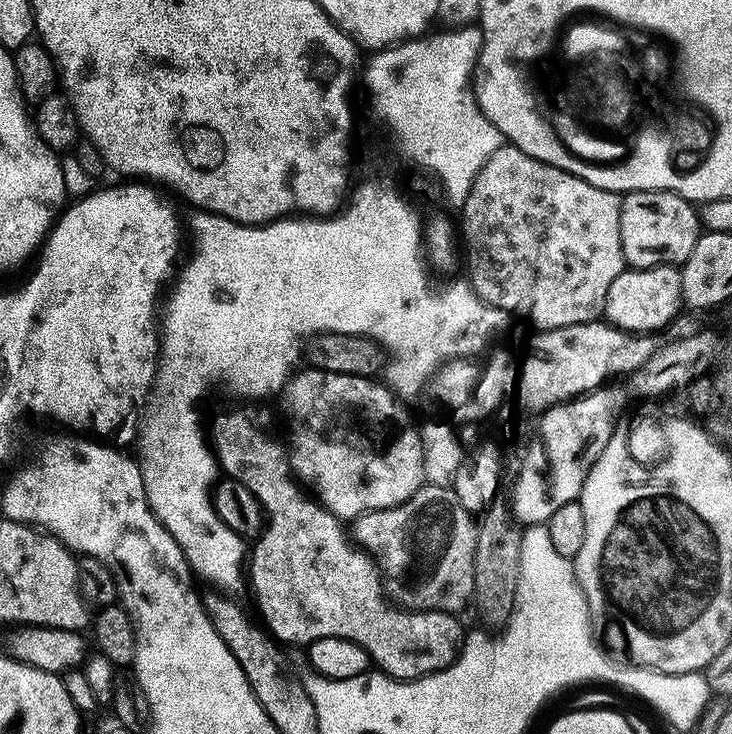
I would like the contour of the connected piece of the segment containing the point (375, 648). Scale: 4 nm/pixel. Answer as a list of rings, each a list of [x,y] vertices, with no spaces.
[[[252,406],[244,407],[248,408],[228,412],[217,422],[214,448],[223,471],[231,479],[246,485],[250,494],[254,494],[264,507],[266,527],[255,541],[256,549],[250,552],[250,580],[252,576],[252,592],[264,615],[267,631],[284,646],[307,646],[322,638],[346,638],[362,646],[373,665],[393,680],[421,680],[445,672],[460,659],[466,632],[460,629],[456,621],[459,619],[450,612],[410,612],[386,598],[384,577],[380,575],[375,560],[354,543],[342,521],[302,487],[285,441],[283,444],[272,433],[271,414],[255,412]]]

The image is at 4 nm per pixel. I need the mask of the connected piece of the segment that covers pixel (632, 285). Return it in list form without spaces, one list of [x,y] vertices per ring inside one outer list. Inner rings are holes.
[[[655,268],[654,270],[625,270],[610,286],[610,298],[606,309],[607,323],[623,332],[637,334],[667,333],[685,311],[684,291],[682,290],[681,269]]]

